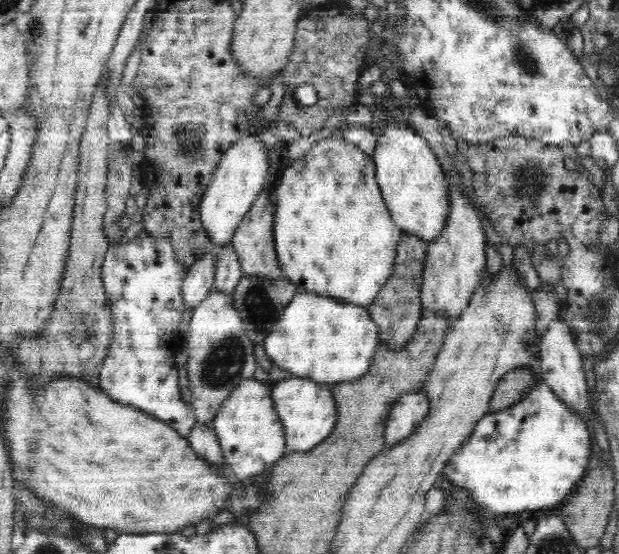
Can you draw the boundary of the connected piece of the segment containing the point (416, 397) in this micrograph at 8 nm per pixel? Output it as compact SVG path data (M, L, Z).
M424 387L402 392L387 415L385 425L386 447L392 447L416 431L415 427L424 421L431 409Z

